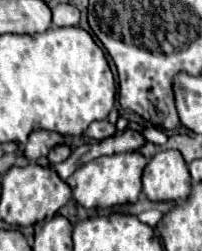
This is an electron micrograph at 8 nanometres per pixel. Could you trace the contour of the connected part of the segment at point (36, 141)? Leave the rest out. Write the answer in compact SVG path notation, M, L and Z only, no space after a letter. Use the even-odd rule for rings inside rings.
M35 130L33 134L29 134L29 140L21 146L21 152L29 162L35 162L39 156L47 156L47 152L61 142L63 142L63 136L57 132Z

